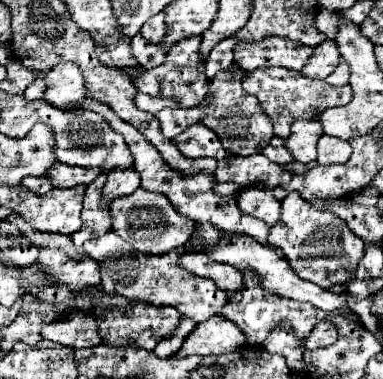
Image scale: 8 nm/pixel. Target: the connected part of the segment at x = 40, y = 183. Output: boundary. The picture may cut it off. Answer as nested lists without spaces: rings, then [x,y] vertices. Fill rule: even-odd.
[[[27,177],[21,185],[23,185],[25,189],[29,189],[29,191],[35,191],[35,195],[45,195],[47,191],[53,189],[53,187],[49,185],[49,179],[47,179],[47,177]]]

